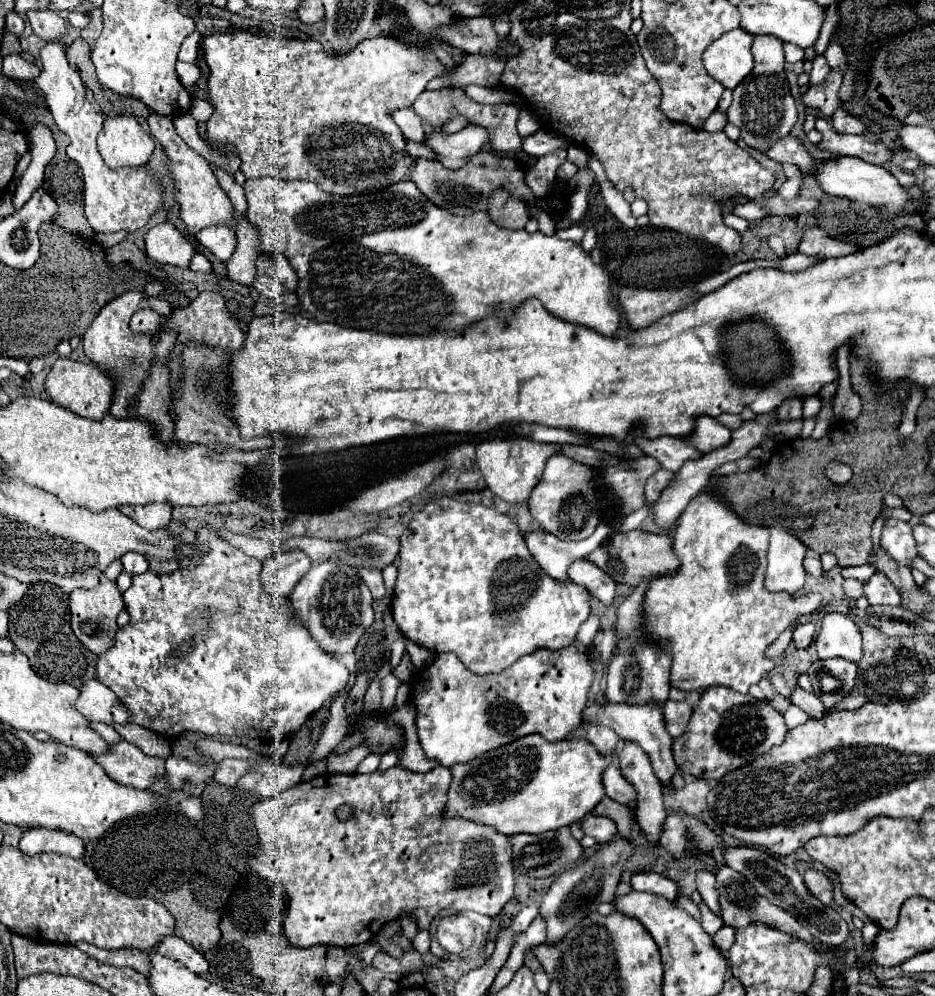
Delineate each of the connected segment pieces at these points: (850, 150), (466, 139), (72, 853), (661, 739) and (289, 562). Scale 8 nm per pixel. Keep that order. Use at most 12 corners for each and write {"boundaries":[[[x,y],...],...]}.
{"boundaries":[[[817,119],[823,135],[817,147],[831,155],[855,155],[885,167],[893,151],[865,135],[843,135],[829,121]],[[467,125],[459,133],[433,131],[425,139],[445,167],[459,169],[489,141]],[[33,827],[19,849],[79,859],[85,841],[69,831]],[[663,703],[589,705],[589,721],[639,743],[661,783],[675,771]],[[295,549],[263,561],[261,583],[273,597],[289,597],[309,571]]]}

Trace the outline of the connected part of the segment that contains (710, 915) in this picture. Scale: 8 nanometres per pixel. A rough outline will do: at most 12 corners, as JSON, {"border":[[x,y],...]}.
{"border":[[705,903],[699,905],[701,925],[707,933],[715,933],[723,927],[719,915],[709,911]]}

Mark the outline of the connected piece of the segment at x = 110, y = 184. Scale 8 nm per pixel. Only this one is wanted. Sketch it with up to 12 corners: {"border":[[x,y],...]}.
{"border":[[61,41],[41,51],[45,93],[83,171],[97,233],[139,231],[163,205],[147,165],[107,167],[103,113]]}

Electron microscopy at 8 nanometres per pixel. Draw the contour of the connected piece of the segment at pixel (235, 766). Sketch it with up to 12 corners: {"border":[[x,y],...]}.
{"border":[[245,759],[217,763],[213,781],[235,787],[247,773]]}

